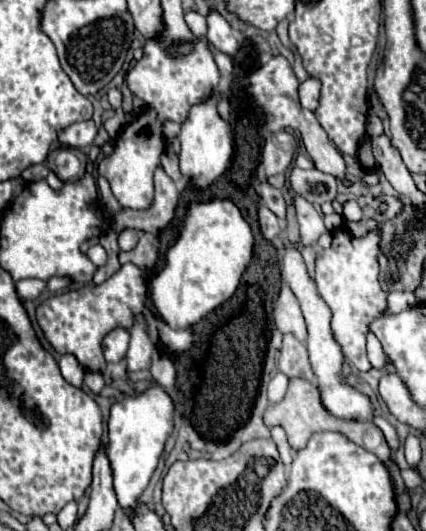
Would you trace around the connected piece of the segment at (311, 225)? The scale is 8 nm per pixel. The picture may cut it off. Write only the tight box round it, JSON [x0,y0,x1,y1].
[294,195,326,247]

